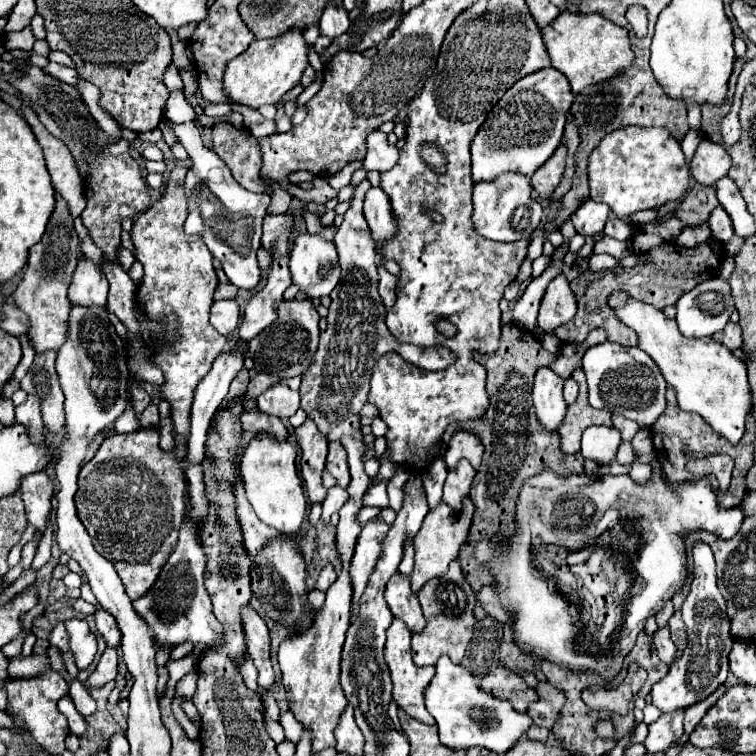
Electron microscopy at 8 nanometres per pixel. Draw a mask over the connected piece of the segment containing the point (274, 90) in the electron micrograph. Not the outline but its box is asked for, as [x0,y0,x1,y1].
[223,28,309,108]

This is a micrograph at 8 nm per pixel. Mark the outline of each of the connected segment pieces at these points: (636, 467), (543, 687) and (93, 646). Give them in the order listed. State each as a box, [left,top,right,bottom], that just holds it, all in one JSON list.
[[631,456,651,482],[527,682,565,730],[65,618,97,670]]

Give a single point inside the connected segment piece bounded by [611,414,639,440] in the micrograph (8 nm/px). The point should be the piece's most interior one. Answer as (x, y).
(626, 427)

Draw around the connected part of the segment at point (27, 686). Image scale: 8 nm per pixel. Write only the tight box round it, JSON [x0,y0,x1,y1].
[5,670,69,754]

